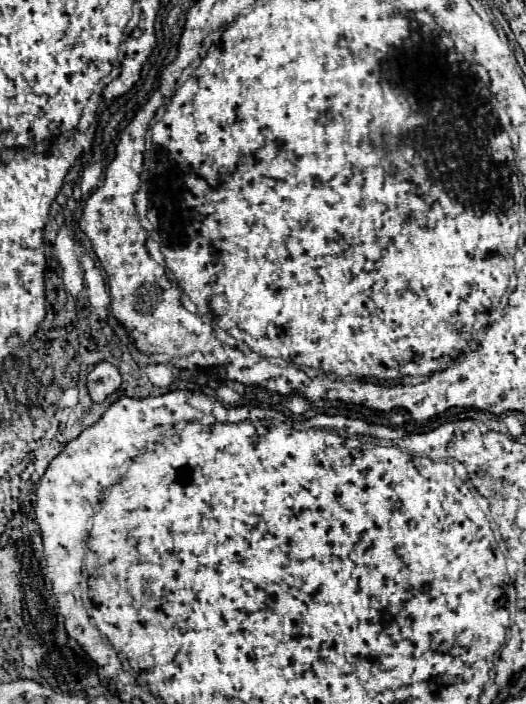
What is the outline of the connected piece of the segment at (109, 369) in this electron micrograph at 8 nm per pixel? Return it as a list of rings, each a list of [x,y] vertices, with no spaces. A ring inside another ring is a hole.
[[[99,362],[87,374],[87,388],[93,402],[103,402],[109,394],[117,392],[121,386],[119,370],[109,362]]]

